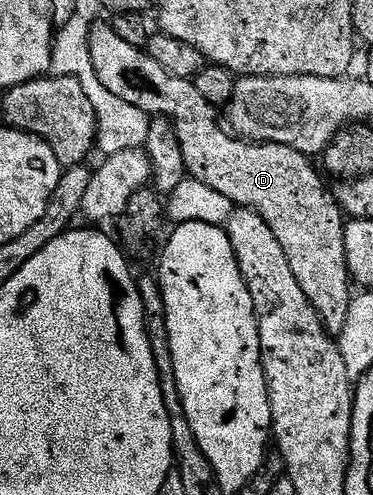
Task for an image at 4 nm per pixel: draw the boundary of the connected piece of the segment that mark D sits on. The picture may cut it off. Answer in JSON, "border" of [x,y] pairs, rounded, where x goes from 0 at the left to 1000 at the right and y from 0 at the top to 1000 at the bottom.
{"border":[[[265,38],[247,51],[239,111],[249,111],[260,160],[271,160],[273,172],[314,192],[314,200],[357,208],[357,216],[397,232],[458,242],[469,253],[475,299],[496,313],[509,364],[592,386],[622,416],[689,426],[689,434],[721,451],[732,475],[743,475],[743,491],[753,491],[753,507],[764,507],[764,523],[775,523],[786,558],[807,588],[818,588],[818,604],[839,612],[879,673],[906,677],[914,661],[925,661],[925,636],[936,636],[946,598],[925,523],[925,432],[895,388],[866,376],[858,343],[834,335],[836,319],[786,305],[772,293],[676,289],[622,273],[592,242],[590,222],[528,184],[520,162],[458,152],[402,115],[391,97],[370,99],[357,87],[335,87],[335,79],[303,63],[295,40]]]}

